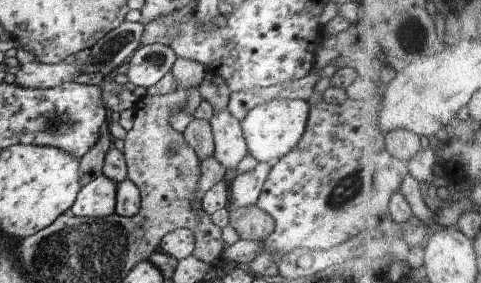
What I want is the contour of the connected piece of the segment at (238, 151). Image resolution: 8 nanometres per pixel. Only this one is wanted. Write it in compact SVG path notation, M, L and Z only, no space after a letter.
M227 108L213 112L211 124L215 144L214 158L225 168L236 168L248 154L248 147L241 129L241 121L234 118Z

